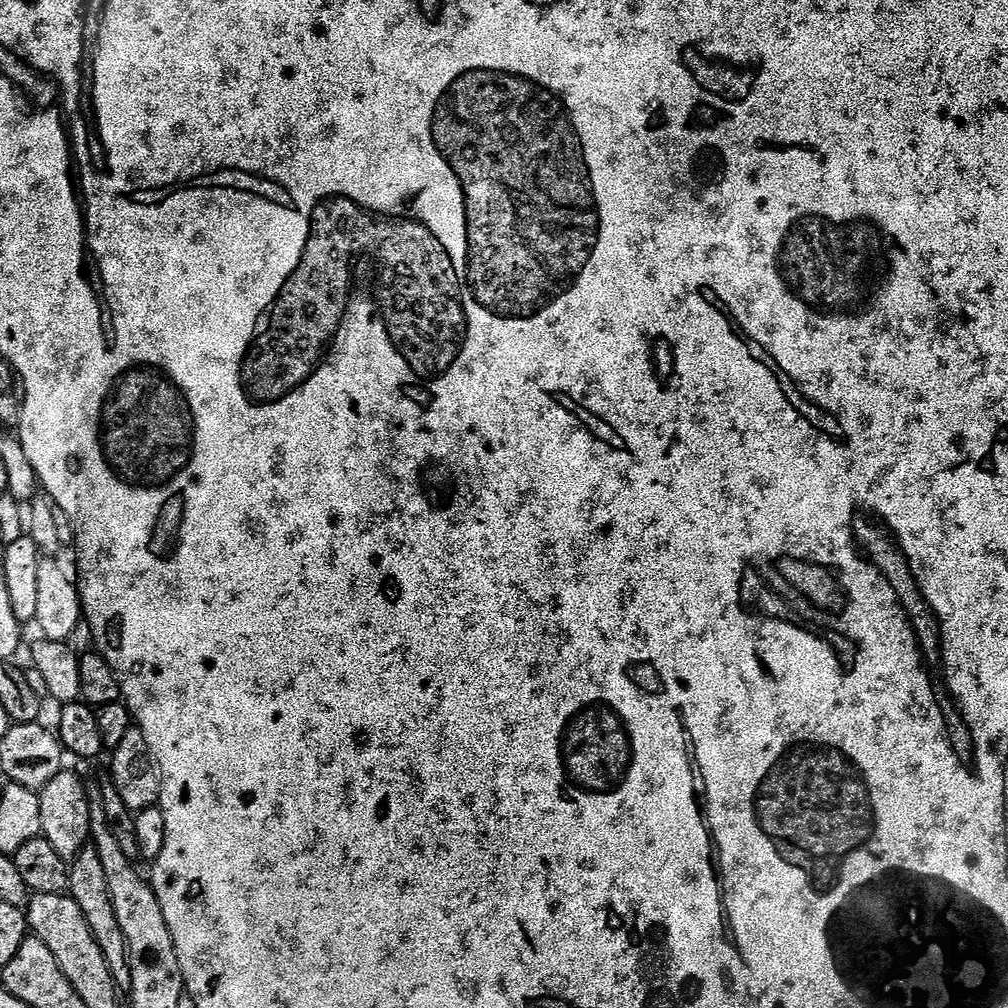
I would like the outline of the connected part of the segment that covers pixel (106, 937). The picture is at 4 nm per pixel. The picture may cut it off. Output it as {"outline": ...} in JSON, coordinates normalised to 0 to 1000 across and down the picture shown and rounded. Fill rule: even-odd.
{"outline":[[[90,839],[84,841],[70,854],[67,862],[67,885],[77,895],[81,907],[85,907],[85,915],[105,950],[105,958],[109,958],[109,966],[116,980],[123,982],[129,977],[129,958],[125,931],[121,927],[121,919],[117,919],[117,911],[113,907],[113,899],[109,895],[109,883],[105,879],[105,866],[101,863],[101,851],[97,851],[97,843]]]}

